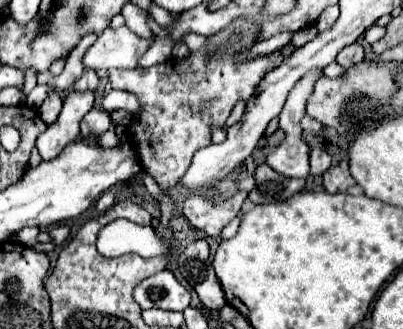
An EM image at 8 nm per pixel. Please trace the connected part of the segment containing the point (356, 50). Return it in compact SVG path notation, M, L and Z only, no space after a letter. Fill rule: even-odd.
M358 42L342 48L340 54L336 56L336 62L338 62L342 68L352 68L352 66L360 64L362 60L364 60L364 48L362 48Z

